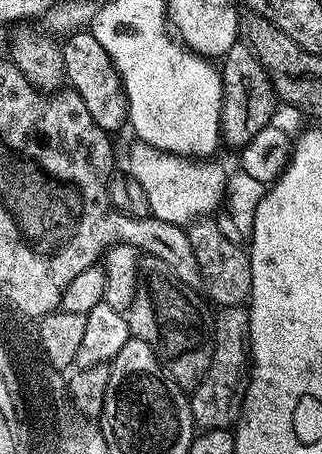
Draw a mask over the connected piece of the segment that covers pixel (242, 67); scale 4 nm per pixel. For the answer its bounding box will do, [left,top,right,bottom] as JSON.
[220,41,279,149]

